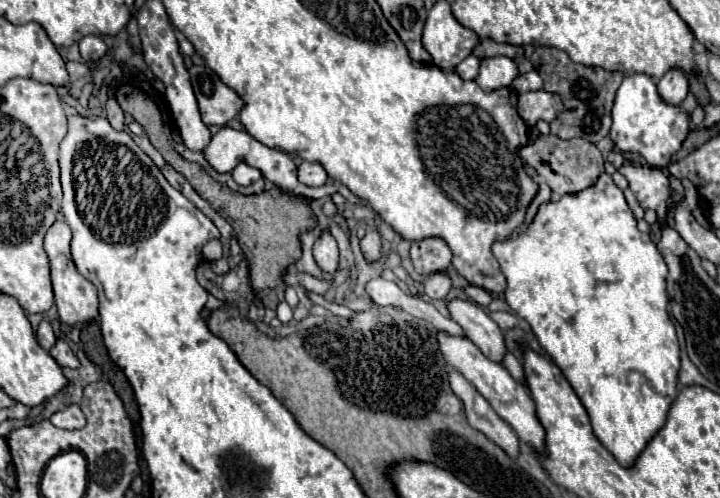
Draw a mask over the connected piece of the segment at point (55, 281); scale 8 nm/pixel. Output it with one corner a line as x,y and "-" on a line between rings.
56,221
44,237
44,249
50,259
52,287
54,287
54,295
56,295
56,307
58,307
60,321
68,327
74,327
74,325
88,325
98,319
98,297
96,297
96,287
78,273
78,269
72,261
70,241
72,241
70,227
64,221

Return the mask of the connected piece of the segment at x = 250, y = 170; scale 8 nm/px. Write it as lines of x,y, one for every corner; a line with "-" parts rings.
240,163
240,167
236,167
236,169
232,171
232,177
234,177
234,181
236,181
238,185
248,187
248,185
252,185
254,181
258,181
258,179
262,177
262,173
260,173
258,169
254,169
254,167
248,167
246,163

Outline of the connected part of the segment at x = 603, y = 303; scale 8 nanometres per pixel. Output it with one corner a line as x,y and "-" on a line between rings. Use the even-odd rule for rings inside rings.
600,175
596,187
588,187
588,191
580,191
580,195
564,195
560,201
552,201
552,203
544,203
538,211
538,215
534,217
532,225
526,229
526,233
522,233
518,239
506,239
500,243
492,245
494,257
500,263
502,273
506,275
508,287
506,287
506,301
508,305
532,327
538,343
544,347
544,351
548,353
548,357
562,369
564,377
570,381
572,389
576,391
576,395
580,397
580,401
584,403
592,427
594,427
594,435
600,439
600,443
616,457
616,461
622,467
632,467
638,459
638,455
642,453
642,449
648,445
648,441
664,427
666,423
666,415
670,405
674,403
678,389
676,389
676,379
678,379
678,371
680,371
680,347
678,347
678,339
676,339
676,329
670,321
668,315
668,293
666,293
666,263
662,259
662,255
658,253
656,245
652,243
648,233
638,231
636,227
636,219
622,195
622,191
614,185
610,175

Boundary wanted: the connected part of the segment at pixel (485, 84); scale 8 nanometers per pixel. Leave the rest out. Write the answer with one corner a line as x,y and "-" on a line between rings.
492,57
480,63
480,73
476,83
484,91
496,91
500,87
510,87
518,77
518,65
508,57

